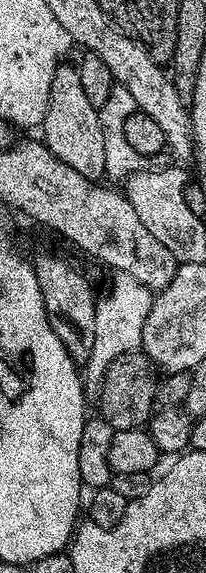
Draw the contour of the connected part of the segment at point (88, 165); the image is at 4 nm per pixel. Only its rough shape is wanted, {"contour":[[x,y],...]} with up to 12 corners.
{"contour":[[75,66],[50,85],[42,141],[74,173],[105,174],[100,112]]}

